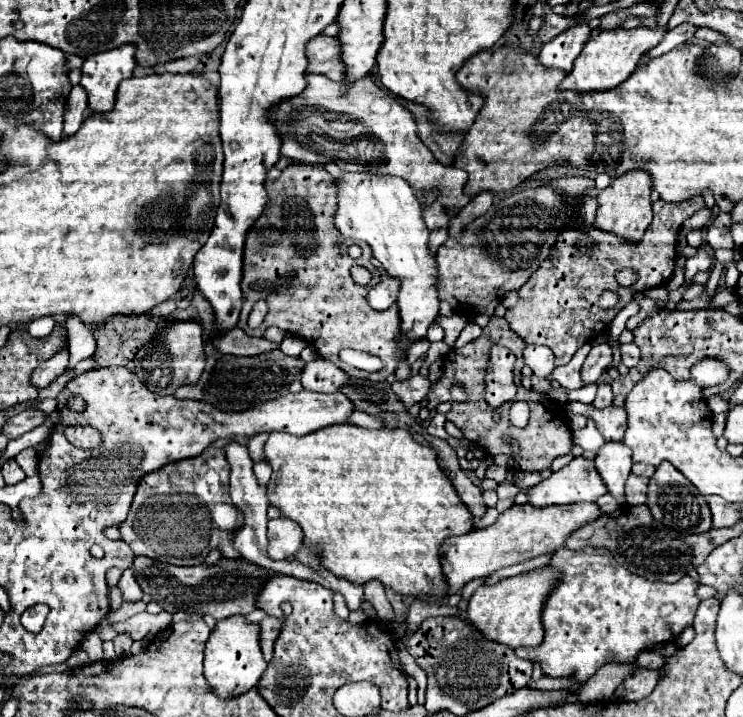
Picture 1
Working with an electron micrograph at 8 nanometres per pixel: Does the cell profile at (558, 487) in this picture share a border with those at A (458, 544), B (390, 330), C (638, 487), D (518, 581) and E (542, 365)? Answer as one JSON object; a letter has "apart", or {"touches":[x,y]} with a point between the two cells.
{"A":{"touches":[559,504]},"B":"apart","C":"apart","D":"apart","E":"apart"}

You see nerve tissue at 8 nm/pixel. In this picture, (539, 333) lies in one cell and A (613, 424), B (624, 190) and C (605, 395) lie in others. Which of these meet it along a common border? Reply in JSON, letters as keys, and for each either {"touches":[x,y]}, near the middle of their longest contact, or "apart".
{"A":"apart","B":{"touches":[623,236]},"C":"apart"}

